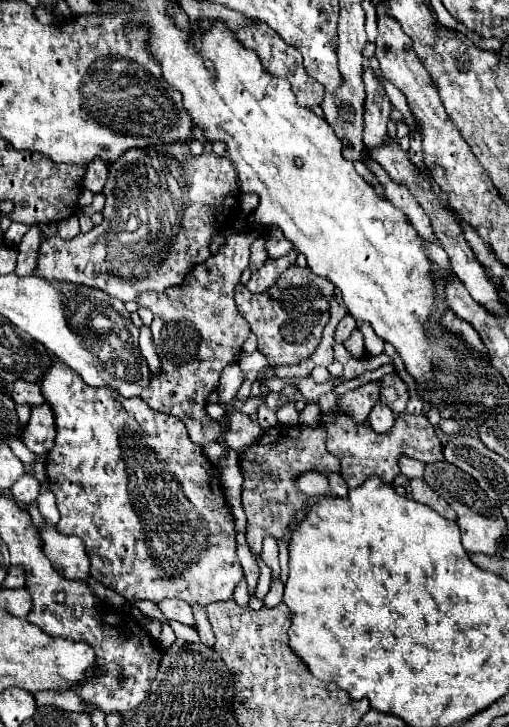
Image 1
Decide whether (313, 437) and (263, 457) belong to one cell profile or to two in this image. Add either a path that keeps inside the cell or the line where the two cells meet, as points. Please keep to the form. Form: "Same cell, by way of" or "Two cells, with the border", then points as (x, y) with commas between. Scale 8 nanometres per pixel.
Same cell, by way of (280, 449)

